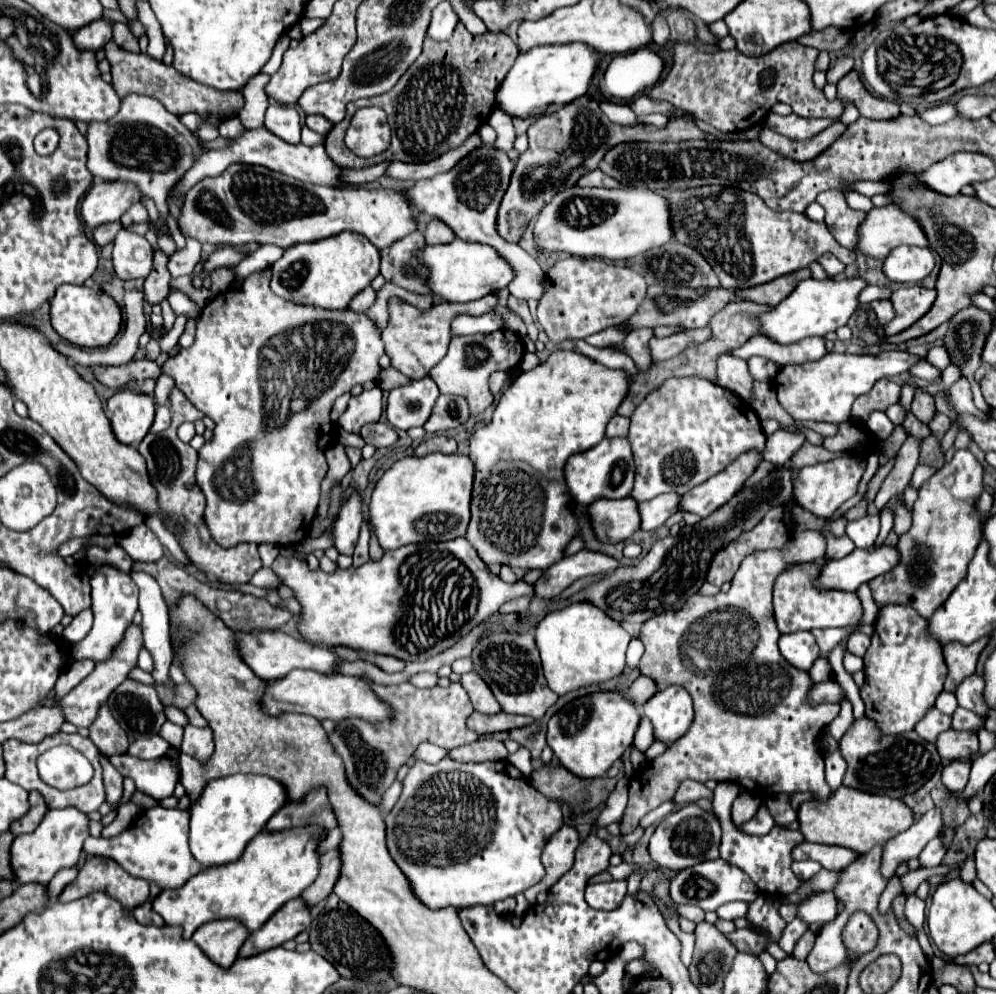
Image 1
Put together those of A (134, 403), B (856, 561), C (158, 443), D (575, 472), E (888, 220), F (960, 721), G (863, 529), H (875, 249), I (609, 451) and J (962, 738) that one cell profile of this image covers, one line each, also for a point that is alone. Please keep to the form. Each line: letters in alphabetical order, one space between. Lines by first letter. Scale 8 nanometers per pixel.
A
B
C
D I
E H
F
G
J

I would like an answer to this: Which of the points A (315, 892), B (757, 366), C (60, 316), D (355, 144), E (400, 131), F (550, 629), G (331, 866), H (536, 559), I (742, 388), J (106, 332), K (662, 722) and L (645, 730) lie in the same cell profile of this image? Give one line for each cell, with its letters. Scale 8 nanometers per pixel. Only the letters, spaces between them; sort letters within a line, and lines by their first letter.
A G
B
C J
D
E
F
H
I
K
L

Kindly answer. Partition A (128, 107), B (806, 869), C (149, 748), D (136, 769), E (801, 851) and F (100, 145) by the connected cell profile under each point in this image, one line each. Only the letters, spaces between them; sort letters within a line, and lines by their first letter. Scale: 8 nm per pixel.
A F
B
C
D
E

